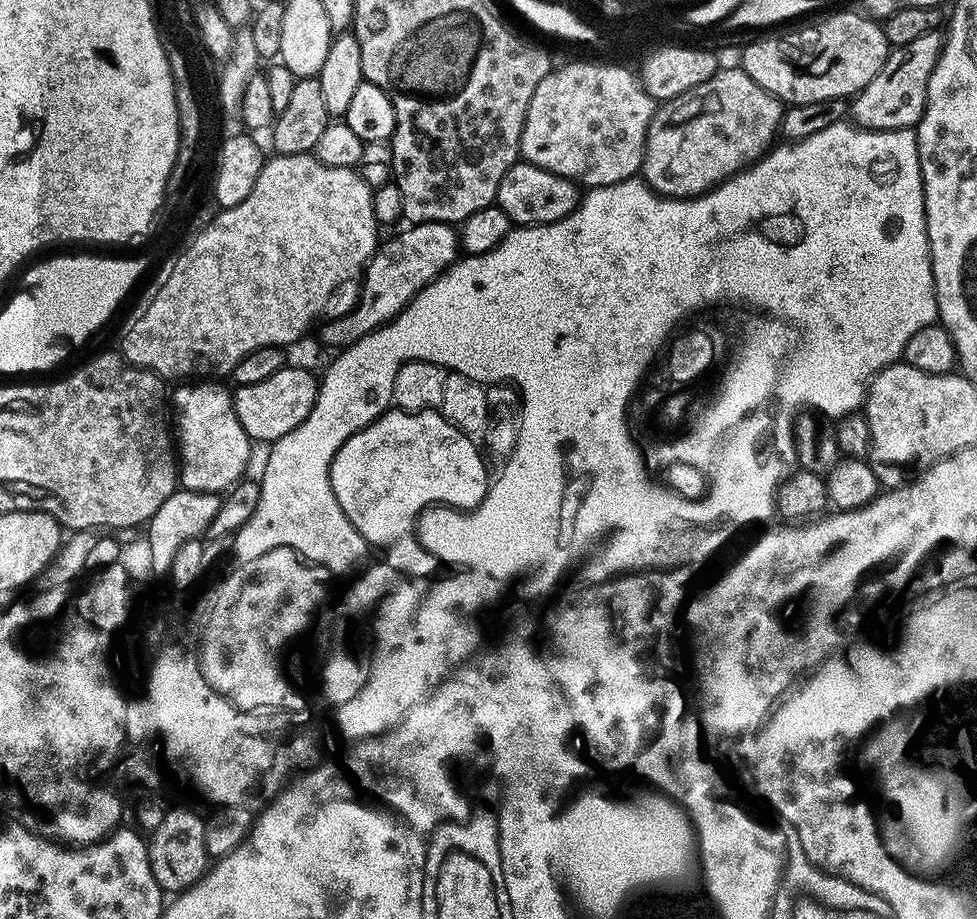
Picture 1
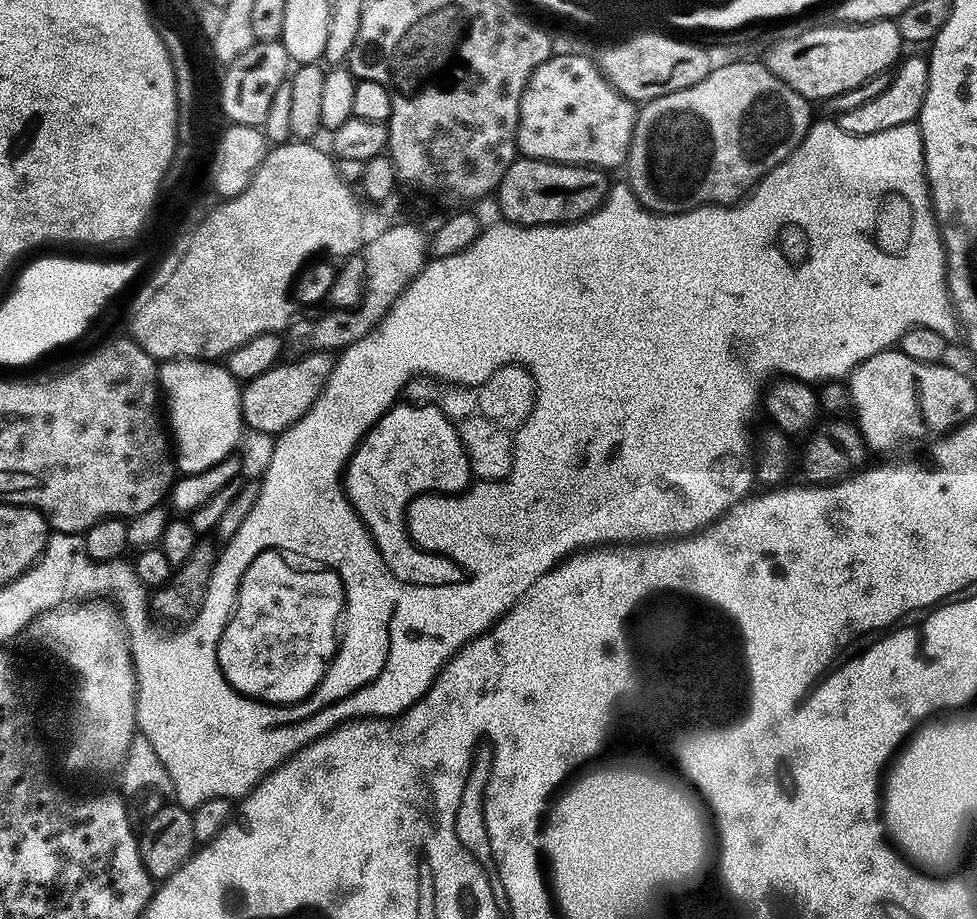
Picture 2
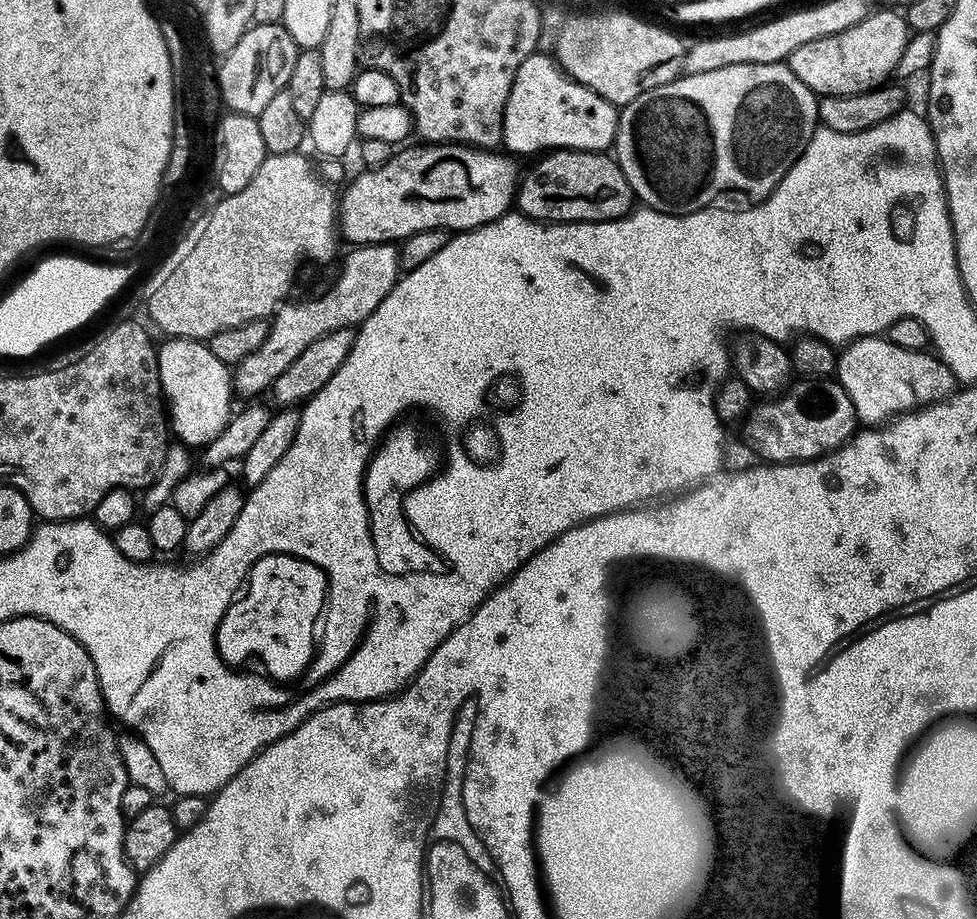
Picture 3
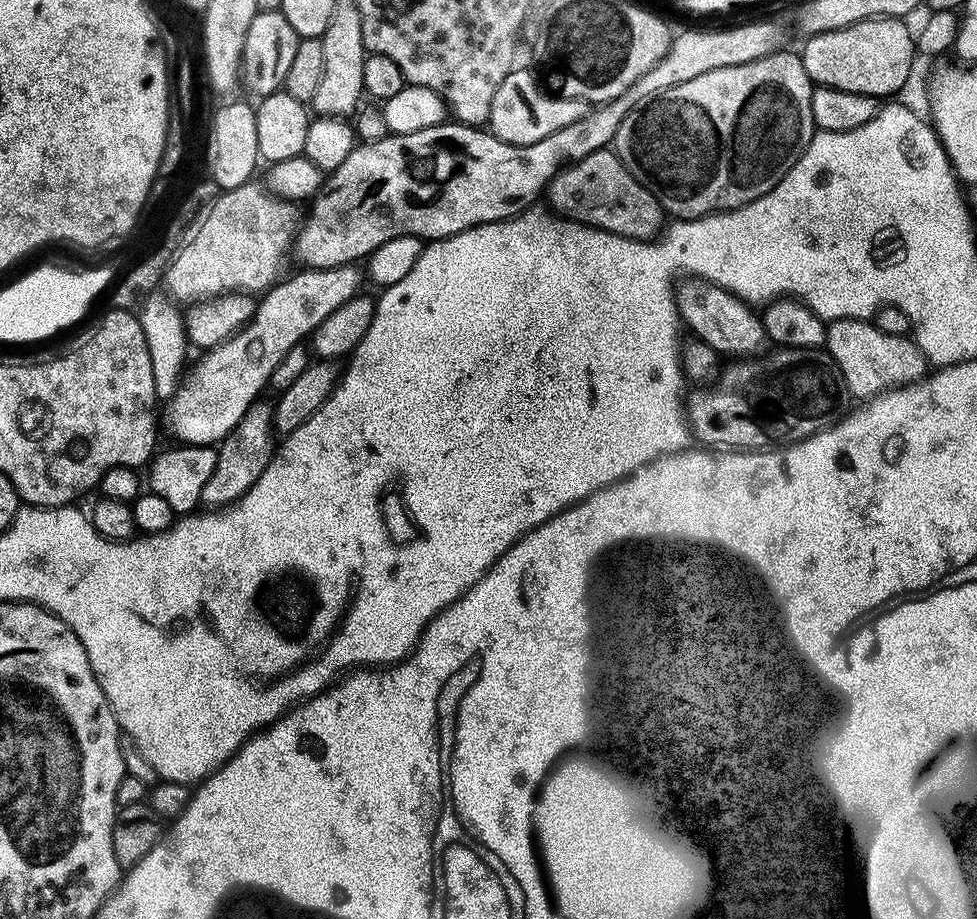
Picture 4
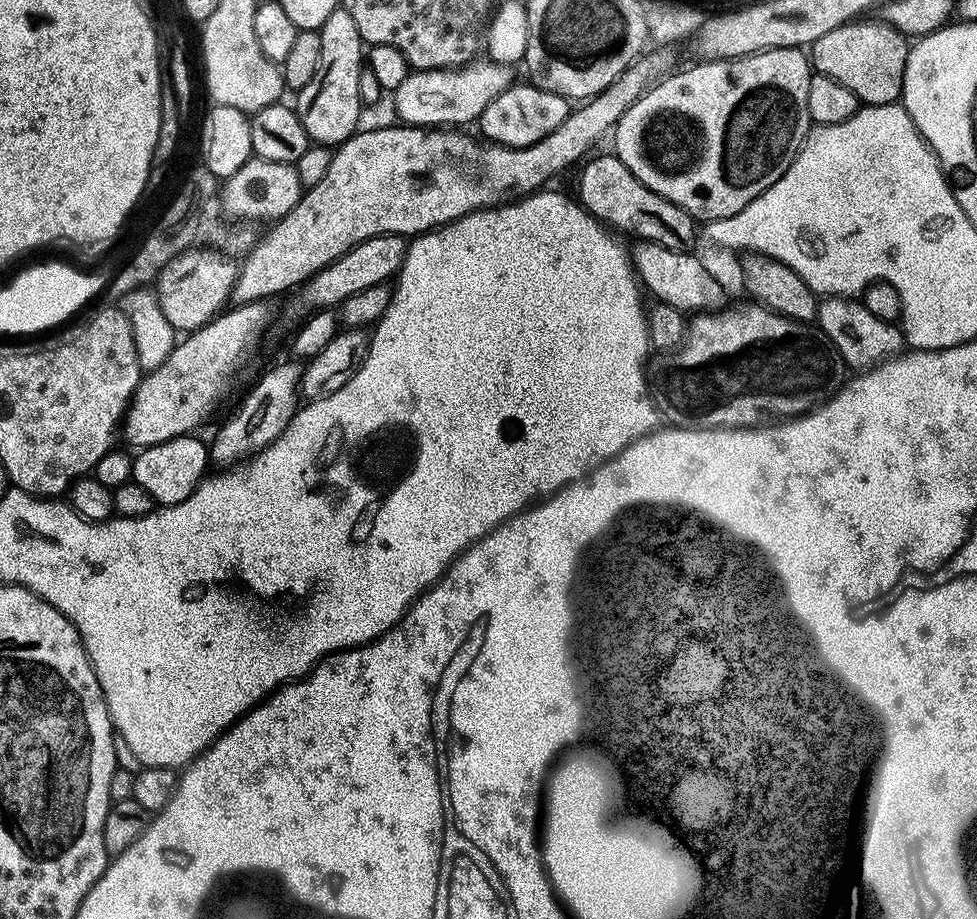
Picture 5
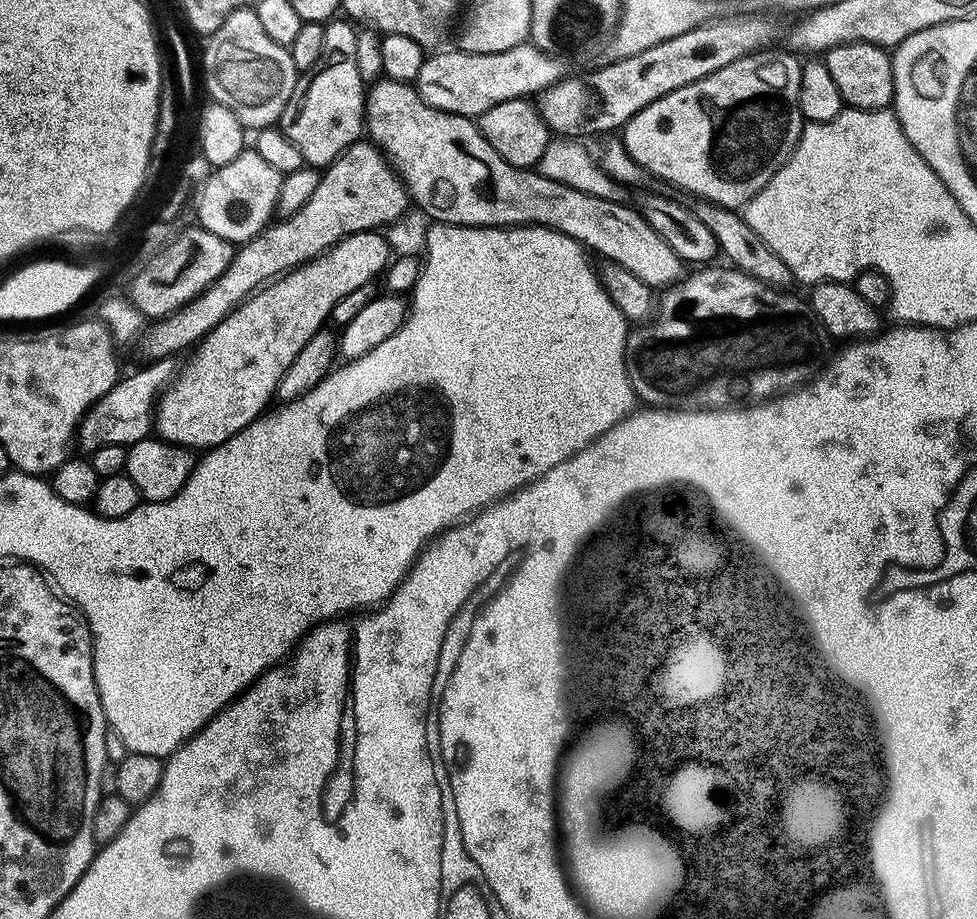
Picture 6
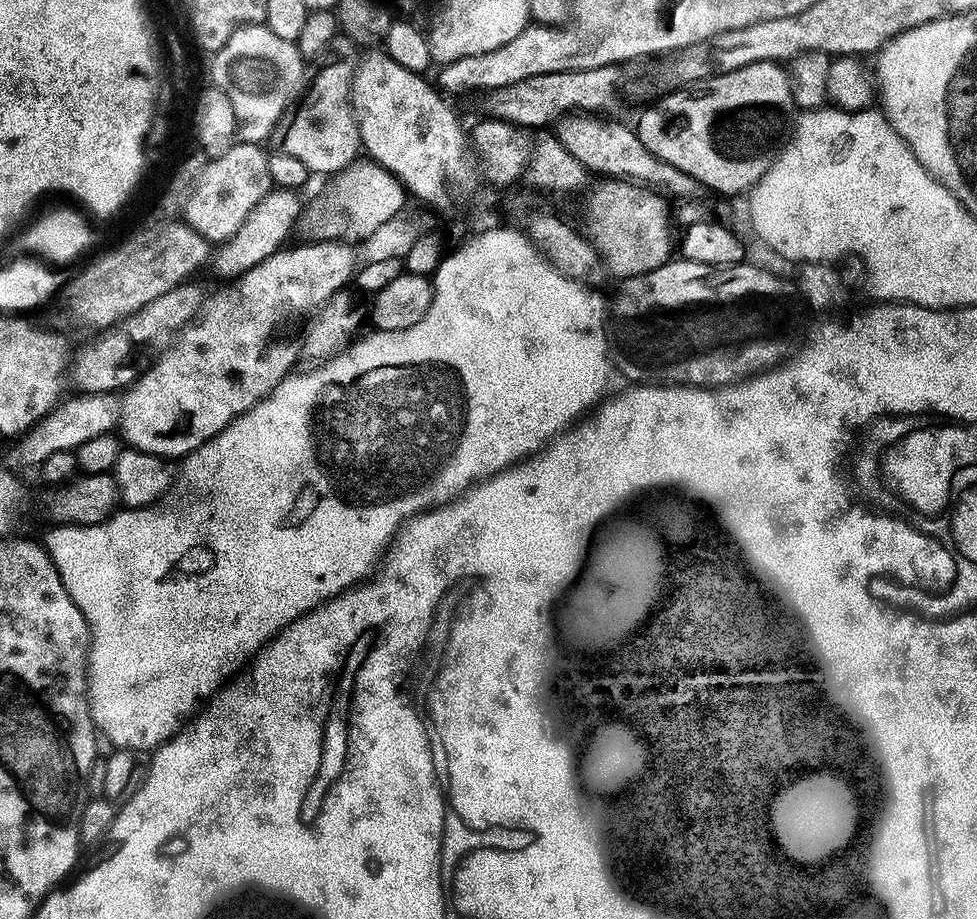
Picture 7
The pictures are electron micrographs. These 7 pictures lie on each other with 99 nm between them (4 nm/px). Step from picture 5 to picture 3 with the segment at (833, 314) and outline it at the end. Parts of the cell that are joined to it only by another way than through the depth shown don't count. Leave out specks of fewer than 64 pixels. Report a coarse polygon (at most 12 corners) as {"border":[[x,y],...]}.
{"border":[[883,335],[843,345],[834,376],[879,426],[947,400],[956,375]]}

